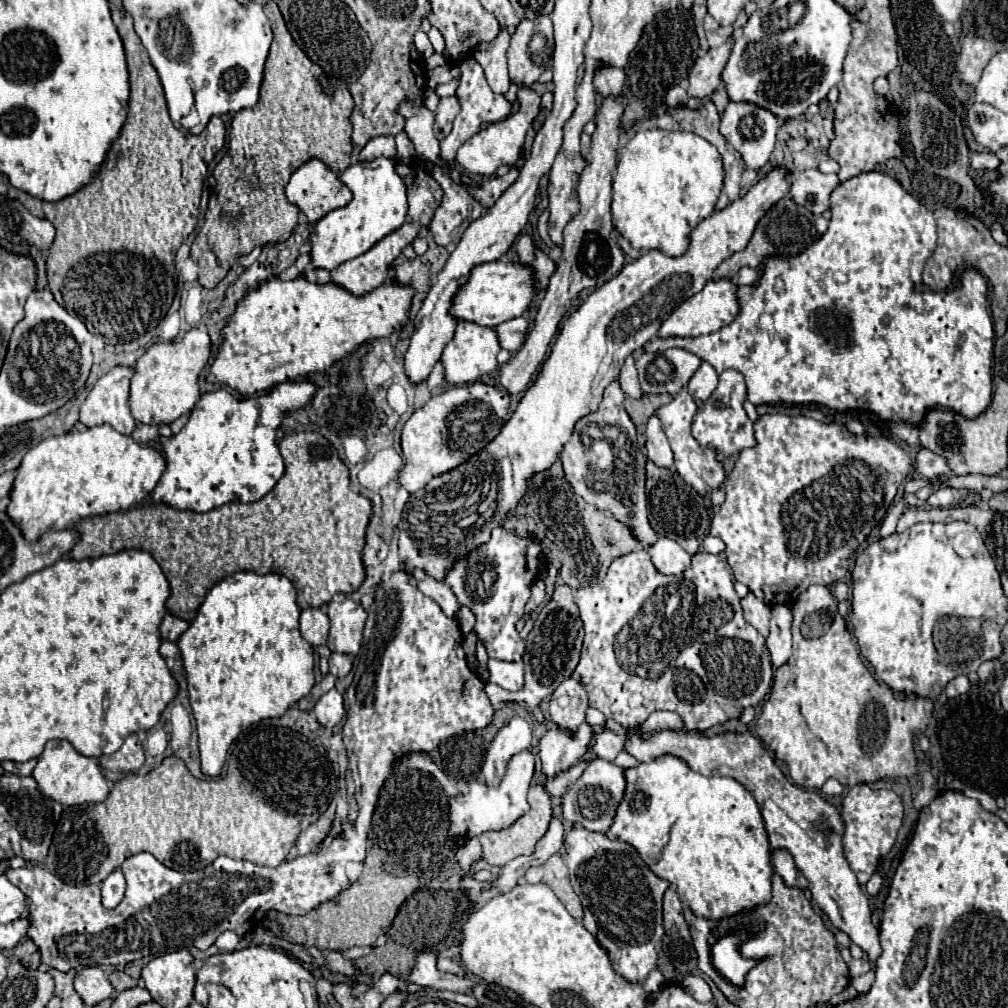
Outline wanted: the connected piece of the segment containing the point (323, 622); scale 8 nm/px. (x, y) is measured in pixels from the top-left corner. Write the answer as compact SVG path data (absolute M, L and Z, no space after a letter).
M306 608L300 614L300 634L312 646L324 644L328 638L328 616L320 608Z

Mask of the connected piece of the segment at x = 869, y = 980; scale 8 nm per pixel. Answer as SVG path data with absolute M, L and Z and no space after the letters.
M870 970L868 974L862 974L858 978L852 978L852 986L858 990L858 994L866 994L874 984L874 970Z

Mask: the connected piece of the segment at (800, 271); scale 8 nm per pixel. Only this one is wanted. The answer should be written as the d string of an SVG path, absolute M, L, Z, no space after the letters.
M864 172L858 174L846 182L842 182L830 198L830 212L832 218L829 220L828 230L822 234L820 240L816 240L810 248L806 248L802 254L794 256L792 260L770 256L764 266L762 278L752 284L752 286L738 286L738 302L740 310L738 318L730 325L726 325L718 332L712 332L708 336L698 336L698 338L654 338L644 346L644 350L650 352L664 352L670 348L684 348L702 360L710 362L718 374L722 374L728 368L734 368L744 374L746 386L748 386L748 400L754 406L760 404L822 404L826 408L844 412L844 410L870 410L878 414L882 420L904 420L904 422L914 422L920 424L922 418L930 408L936 406L950 406L952 410L960 412L966 418L976 418L982 414L992 396L992 348L994 348L994 324L990 316L990 302L988 302L988 290L984 286L978 288L972 282L972 290L962 290L960 296L956 292L956 298L952 300L950 308L938 306L932 300L932 292L922 290L922 266L930 258L930 254L936 248L936 222L930 210L926 210L924 204L920 204L912 194L908 194L898 180L890 178L888 174L882 172Z

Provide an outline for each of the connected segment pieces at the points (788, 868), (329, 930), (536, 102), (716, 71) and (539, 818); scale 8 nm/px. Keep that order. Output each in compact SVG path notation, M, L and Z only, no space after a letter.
M778 848L778 850L772 850L772 864L774 864L774 870L784 878L784 882L788 886L794 886L794 888L802 888L806 890L808 888L808 880L804 878L804 874L797 869L794 858L788 850L784 848Z
M404 770L386 778L372 822L372 828L378 836L378 844L374 846L374 850L368 852L360 878L348 890L344 890L334 902L326 902L326 906L318 906L318 910L312 910L304 916L286 916L280 912L270 912L264 924L272 930L272 920L276 920L290 942L316 946L320 950L348 950L352 946L374 946L378 936L386 934L386 930L392 926L392 920L402 902L408 896L412 896L418 888L438 878L452 864L456 848L452 844L446 844L448 798L438 780L420 770Z
M520 88L518 102L520 102L518 112L510 114L508 118L504 118L500 122L490 124L488 128L480 130L476 136L472 136L468 142L464 142L460 146L460 150L456 154L456 162L464 172L468 172L472 176L492 176L500 166L514 166L518 162L526 130L540 112L540 94L530 88Z
M724 42L720 48L708 50L704 58L698 58L694 64L694 70L690 72L688 80L688 96L692 98L710 98L720 88L720 72L726 64L726 58L730 56L732 42Z
M532 786L530 792L528 792L528 802L530 802L528 814L524 814L522 818L518 818L518 822L514 822L514 826L506 828L506 830L500 830L500 832L480 834L482 854L484 854L484 858L486 858L488 864L492 864L492 866L504 866L506 862L514 860L516 856L532 854L536 842L546 834L546 830L550 826L550 818L552 818L552 808L550 808L550 796L544 790L544 786Z

